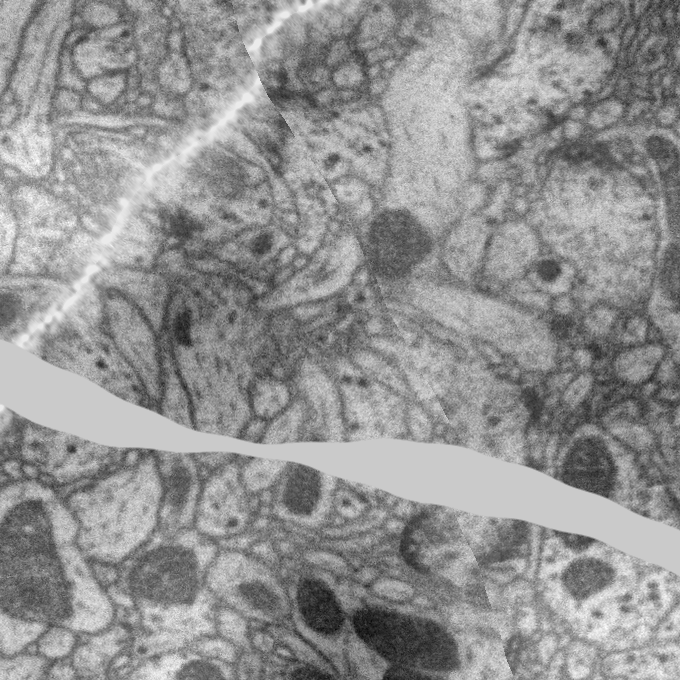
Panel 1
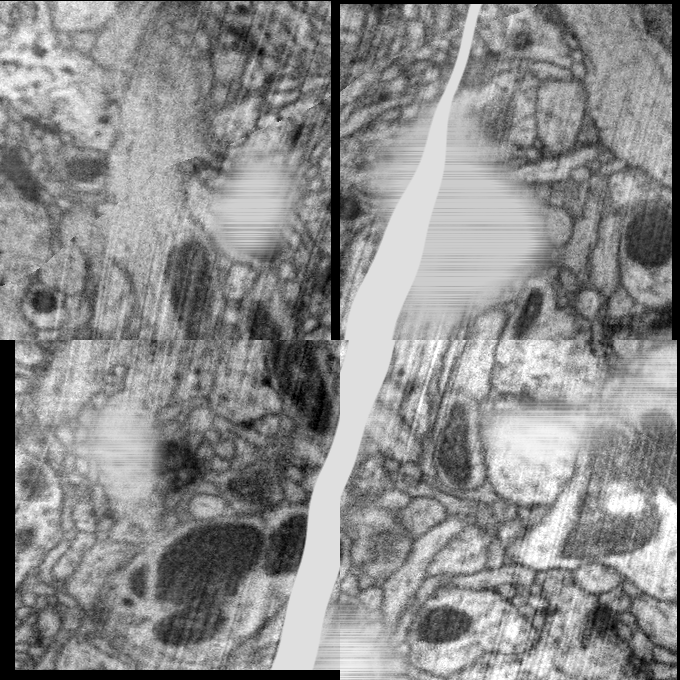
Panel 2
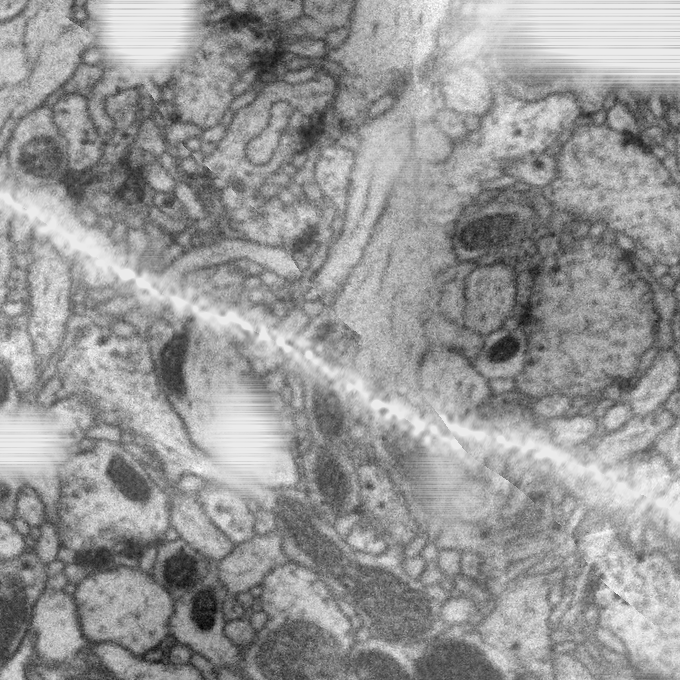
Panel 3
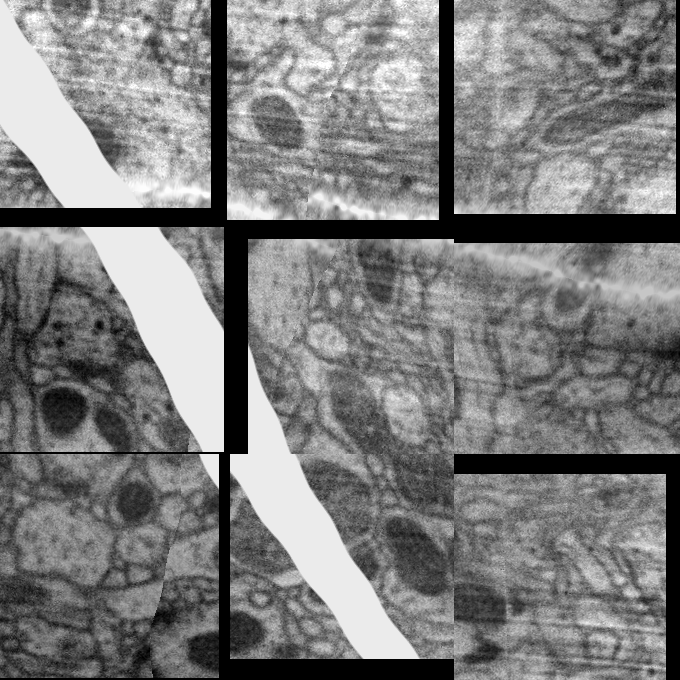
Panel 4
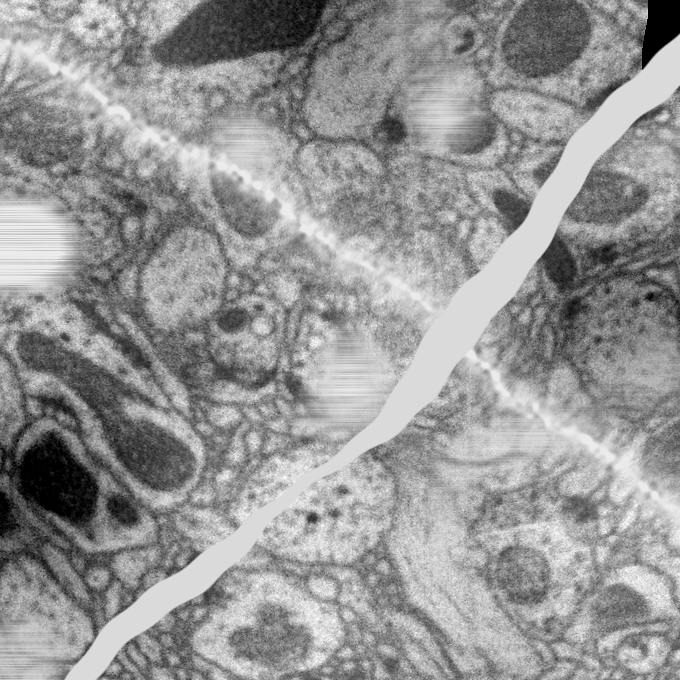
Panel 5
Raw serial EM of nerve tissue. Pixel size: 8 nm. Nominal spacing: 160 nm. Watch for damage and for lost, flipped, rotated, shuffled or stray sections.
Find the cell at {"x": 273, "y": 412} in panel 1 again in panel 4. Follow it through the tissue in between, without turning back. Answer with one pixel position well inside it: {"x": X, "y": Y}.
{"x": 327, "y": 340}

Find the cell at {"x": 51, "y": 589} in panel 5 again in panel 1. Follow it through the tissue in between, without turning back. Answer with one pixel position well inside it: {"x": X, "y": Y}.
{"x": 117, "y": 510}

